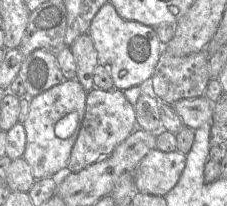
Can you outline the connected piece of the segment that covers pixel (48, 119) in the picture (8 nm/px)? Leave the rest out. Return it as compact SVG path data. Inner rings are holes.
M65 79L62 83L30 99L29 113L22 123L26 131L23 158L31 167L36 180L52 177L67 168L84 119L87 93L77 79Z

